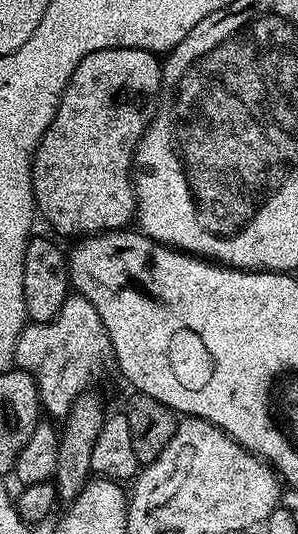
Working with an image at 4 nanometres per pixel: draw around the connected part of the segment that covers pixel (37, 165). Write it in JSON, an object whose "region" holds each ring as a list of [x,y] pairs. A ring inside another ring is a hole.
{"region":[[[105,48],[96,50],[96,54],[88,54],[88,58],[84,58],[84,62],[80,62],[80,66],[76,66],[64,94],[58,99],[56,114],[34,152],[34,165],[32,166],[32,186],[37,211],[40,213],[41,219],[43,216],[59,232],[59,234],[57,233],[59,237],[85,238],[97,236],[99,232],[117,232],[125,229],[129,225],[126,224],[129,220],[131,223],[135,219],[138,203],[134,197],[132,165],[138,141],[146,133],[146,127],[154,120],[154,113],[158,111],[159,103],[162,100],[162,65],[163,61],[155,53],[143,48]]]}

